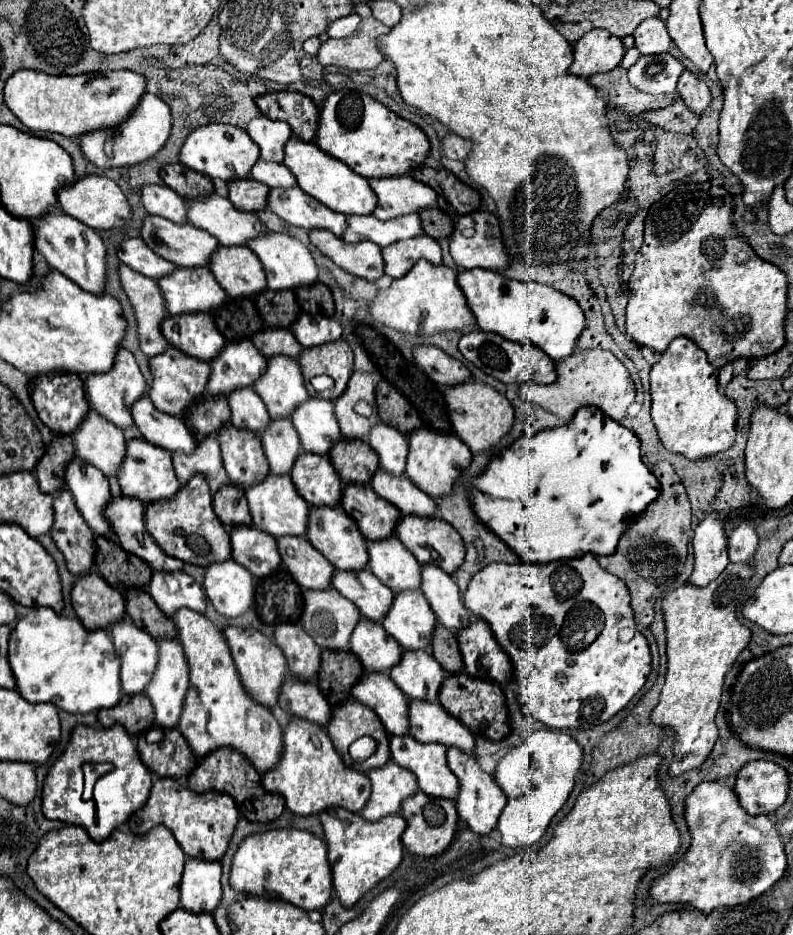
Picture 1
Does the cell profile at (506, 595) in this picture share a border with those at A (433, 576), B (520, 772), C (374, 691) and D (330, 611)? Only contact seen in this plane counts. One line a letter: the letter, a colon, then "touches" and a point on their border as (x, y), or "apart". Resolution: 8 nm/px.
A: touches (466, 607)
B: touches (556, 728)
C: apart
D: apart

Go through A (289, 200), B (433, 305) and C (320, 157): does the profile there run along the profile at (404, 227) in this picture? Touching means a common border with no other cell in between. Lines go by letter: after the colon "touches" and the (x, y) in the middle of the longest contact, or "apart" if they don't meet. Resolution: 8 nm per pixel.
A: touches (346, 227)
B: apart
C: touches (360, 215)

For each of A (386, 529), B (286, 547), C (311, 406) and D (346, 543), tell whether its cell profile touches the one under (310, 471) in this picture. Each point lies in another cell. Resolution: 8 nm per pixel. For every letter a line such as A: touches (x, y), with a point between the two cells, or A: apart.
A: touches (342, 494)
B: apart
C: touches (315, 453)
D: touches (325, 505)

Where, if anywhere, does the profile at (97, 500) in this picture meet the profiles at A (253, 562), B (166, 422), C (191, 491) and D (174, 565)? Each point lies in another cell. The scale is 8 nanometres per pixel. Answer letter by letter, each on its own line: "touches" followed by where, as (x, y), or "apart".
A: apart
B: apart
C: apart
D: touches (108, 520)

